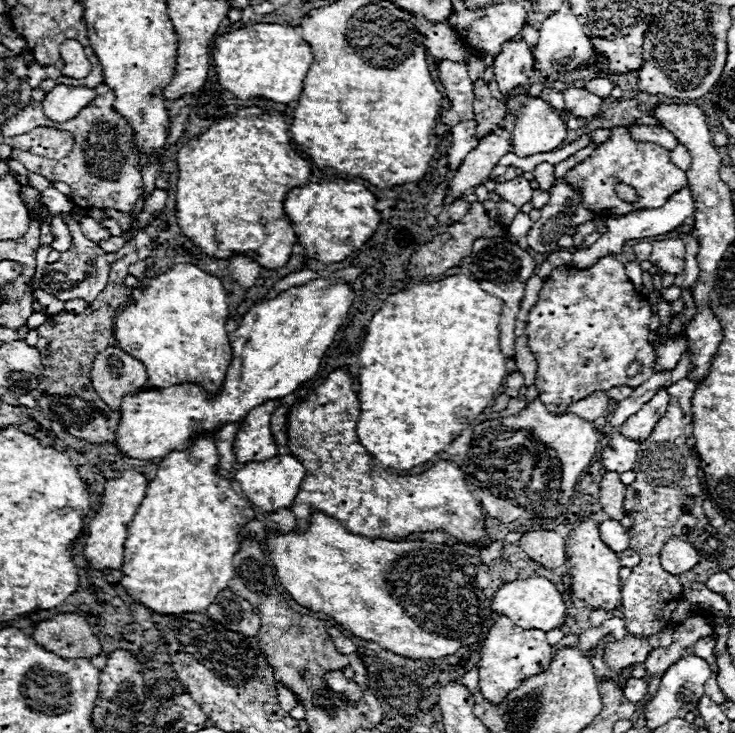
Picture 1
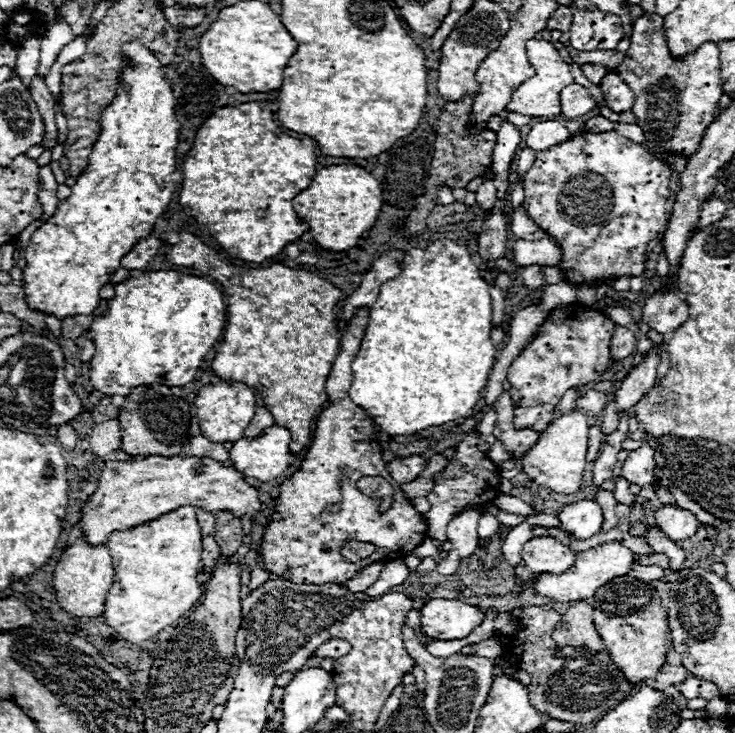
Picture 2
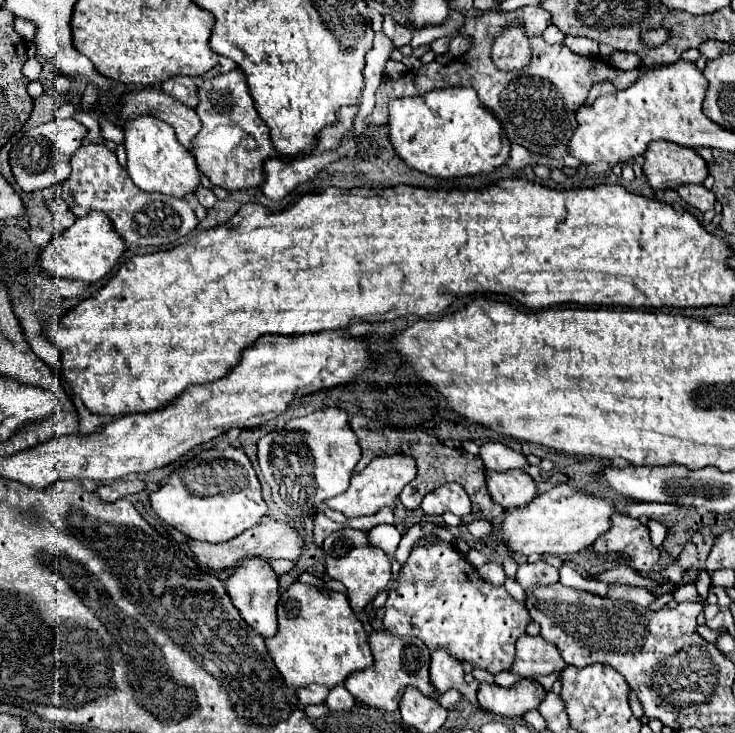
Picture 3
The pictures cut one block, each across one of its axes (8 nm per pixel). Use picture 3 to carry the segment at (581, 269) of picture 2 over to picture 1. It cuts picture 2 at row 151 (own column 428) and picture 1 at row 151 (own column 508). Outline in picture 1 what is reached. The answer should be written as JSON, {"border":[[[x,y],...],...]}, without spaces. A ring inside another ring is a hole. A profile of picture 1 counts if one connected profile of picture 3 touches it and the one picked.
{"border":[[[624,126],[612,128],[612,136],[564,178],[570,180],[574,188],[580,188],[586,208],[600,216],[624,216],[642,208],[660,208],[674,192],[686,188],[686,172],[670,162],[670,152],[654,144],[634,142]],[[618,182],[632,186],[638,194],[638,202],[630,204],[618,198],[614,192],[614,184]]]}

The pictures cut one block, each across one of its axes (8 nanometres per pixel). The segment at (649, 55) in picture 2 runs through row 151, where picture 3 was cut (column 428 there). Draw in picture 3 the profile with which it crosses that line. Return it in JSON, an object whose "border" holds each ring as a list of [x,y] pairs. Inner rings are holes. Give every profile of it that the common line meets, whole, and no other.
{"border":[[[378,630],[378,632],[370,634],[368,642],[370,642],[372,654],[376,658],[374,666],[350,674],[344,682],[348,692],[358,702],[378,708],[378,710],[394,712],[400,706],[402,692],[406,690],[406,686],[414,686],[422,694],[426,694],[430,698],[438,698],[438,692],[434,690],[432,680],[430,680],[430,650],[420,638],[416,638],[416,636],[400,638],[400,636],[388,634],[388,630]]]}

